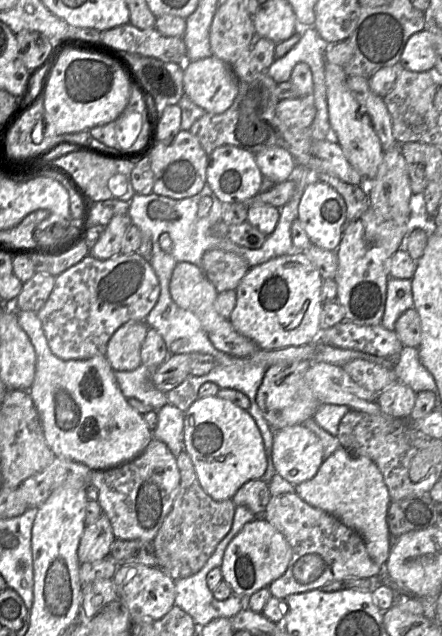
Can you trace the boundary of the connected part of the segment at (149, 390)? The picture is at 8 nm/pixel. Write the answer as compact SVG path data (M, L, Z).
M141 364L132 371L114 371L117 384L126 399L135 398L158 410L168 403L166 393L157 389L151 376L157 367Z

